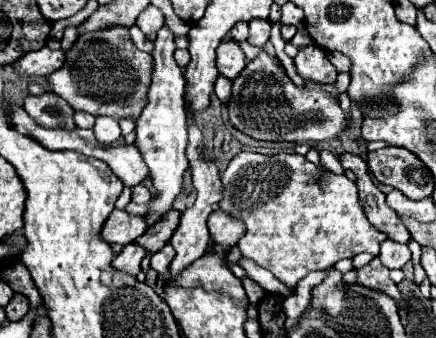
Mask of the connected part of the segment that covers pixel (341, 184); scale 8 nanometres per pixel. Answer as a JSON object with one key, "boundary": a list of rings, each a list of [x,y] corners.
{"boundary":[[[252,151],[238,153],[222,173],[224,197],[218,207],[230,217],[244,221],[246,225],[246,233],[238,241],[238,249],[244,257],[272,271],[274,277],[282,281],[288,289],[294,289],[298,281],[304,279],[310,271],[328,269],[344,257],[354,257],[364,251],[376,255],[380,251],[380,243],[386,239],[386,235],[374,229],[366,219],[364,209],[358,201],[358,189],[354,181],[350,181],[346,175],[336,175],[332,171],[328,171],[328,177],[324,177],[324,181],[316,181],[312,173],[316,173],[316,165],[312,165],[304,155],[260,155]]]}

